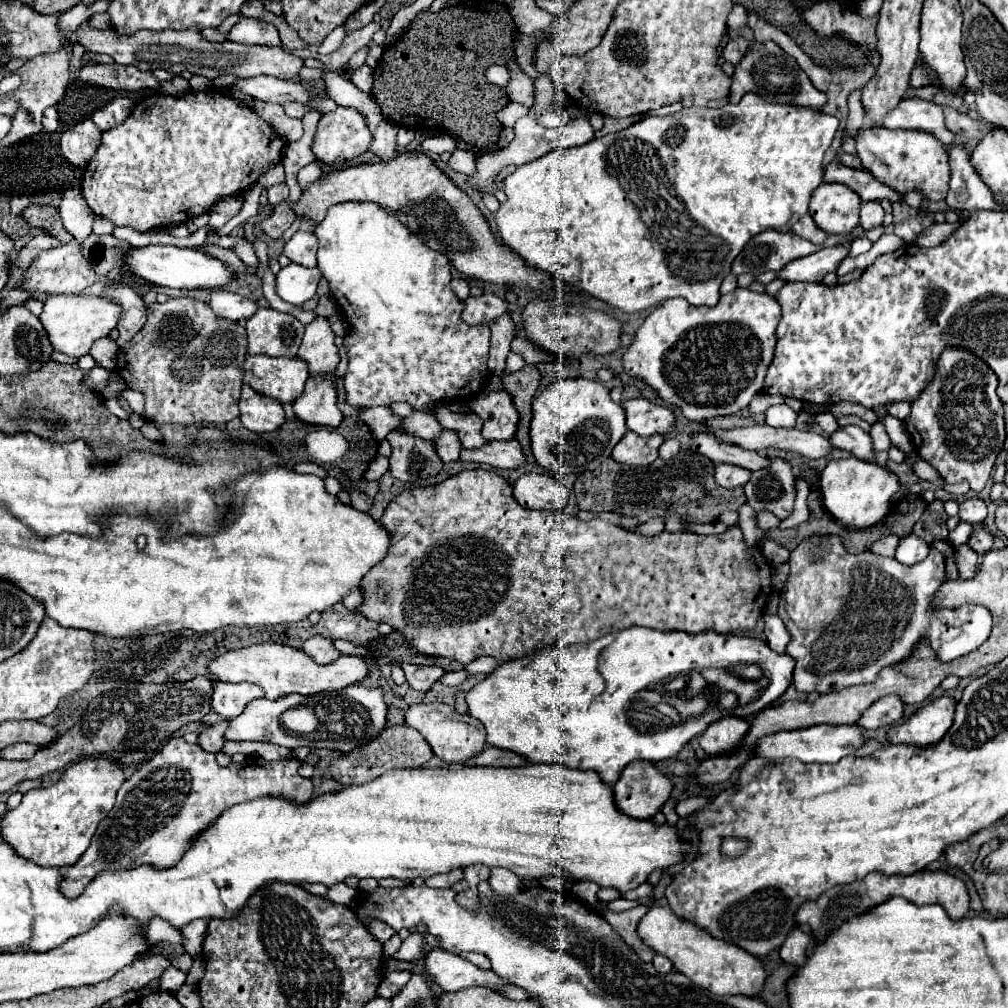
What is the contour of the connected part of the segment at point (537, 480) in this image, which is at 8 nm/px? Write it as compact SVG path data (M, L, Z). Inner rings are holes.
M525 473L513 483L515 499L529 509L565 509L569 489L557 479L539 473Z

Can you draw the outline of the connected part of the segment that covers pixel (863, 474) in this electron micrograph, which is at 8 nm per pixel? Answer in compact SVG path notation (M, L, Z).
M857 457L831 459L821 471L821 495L825 509L847 527L871 527L879 523L891 505L891 497L899 491L899 479L887 469L875 463L861 461Z

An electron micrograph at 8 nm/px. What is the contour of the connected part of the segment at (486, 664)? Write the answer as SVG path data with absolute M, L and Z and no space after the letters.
M481 657L481 659L475 661L475 665L471 663L471 675L477 675L477 673L489 675L491 671L495 671L495 667L497 667L499 663L501 663L501 661L497 661L497 659L493 659L493 657Z

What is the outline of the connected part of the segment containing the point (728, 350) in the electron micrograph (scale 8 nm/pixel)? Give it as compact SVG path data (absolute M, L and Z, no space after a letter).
M737 287L733 293L721 295L715 307L697 309L683 299L669 299L659 305L639 327L633 343L623 353L623 371L643 381L667 405L677 407L691 421L709 417L725 417L745 409L761 391L767 367L775 351L775 329L781 319L781 307L771 295Z

